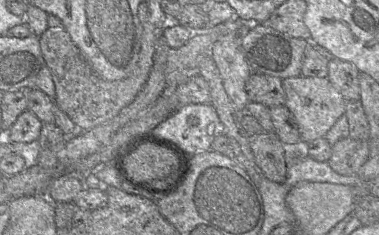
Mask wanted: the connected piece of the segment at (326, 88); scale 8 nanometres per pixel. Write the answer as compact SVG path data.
M294 76L282 79L286 106L298 127L301 140L305 143L324 137L340 116L345 114L347 101L334 88L328 78Z

